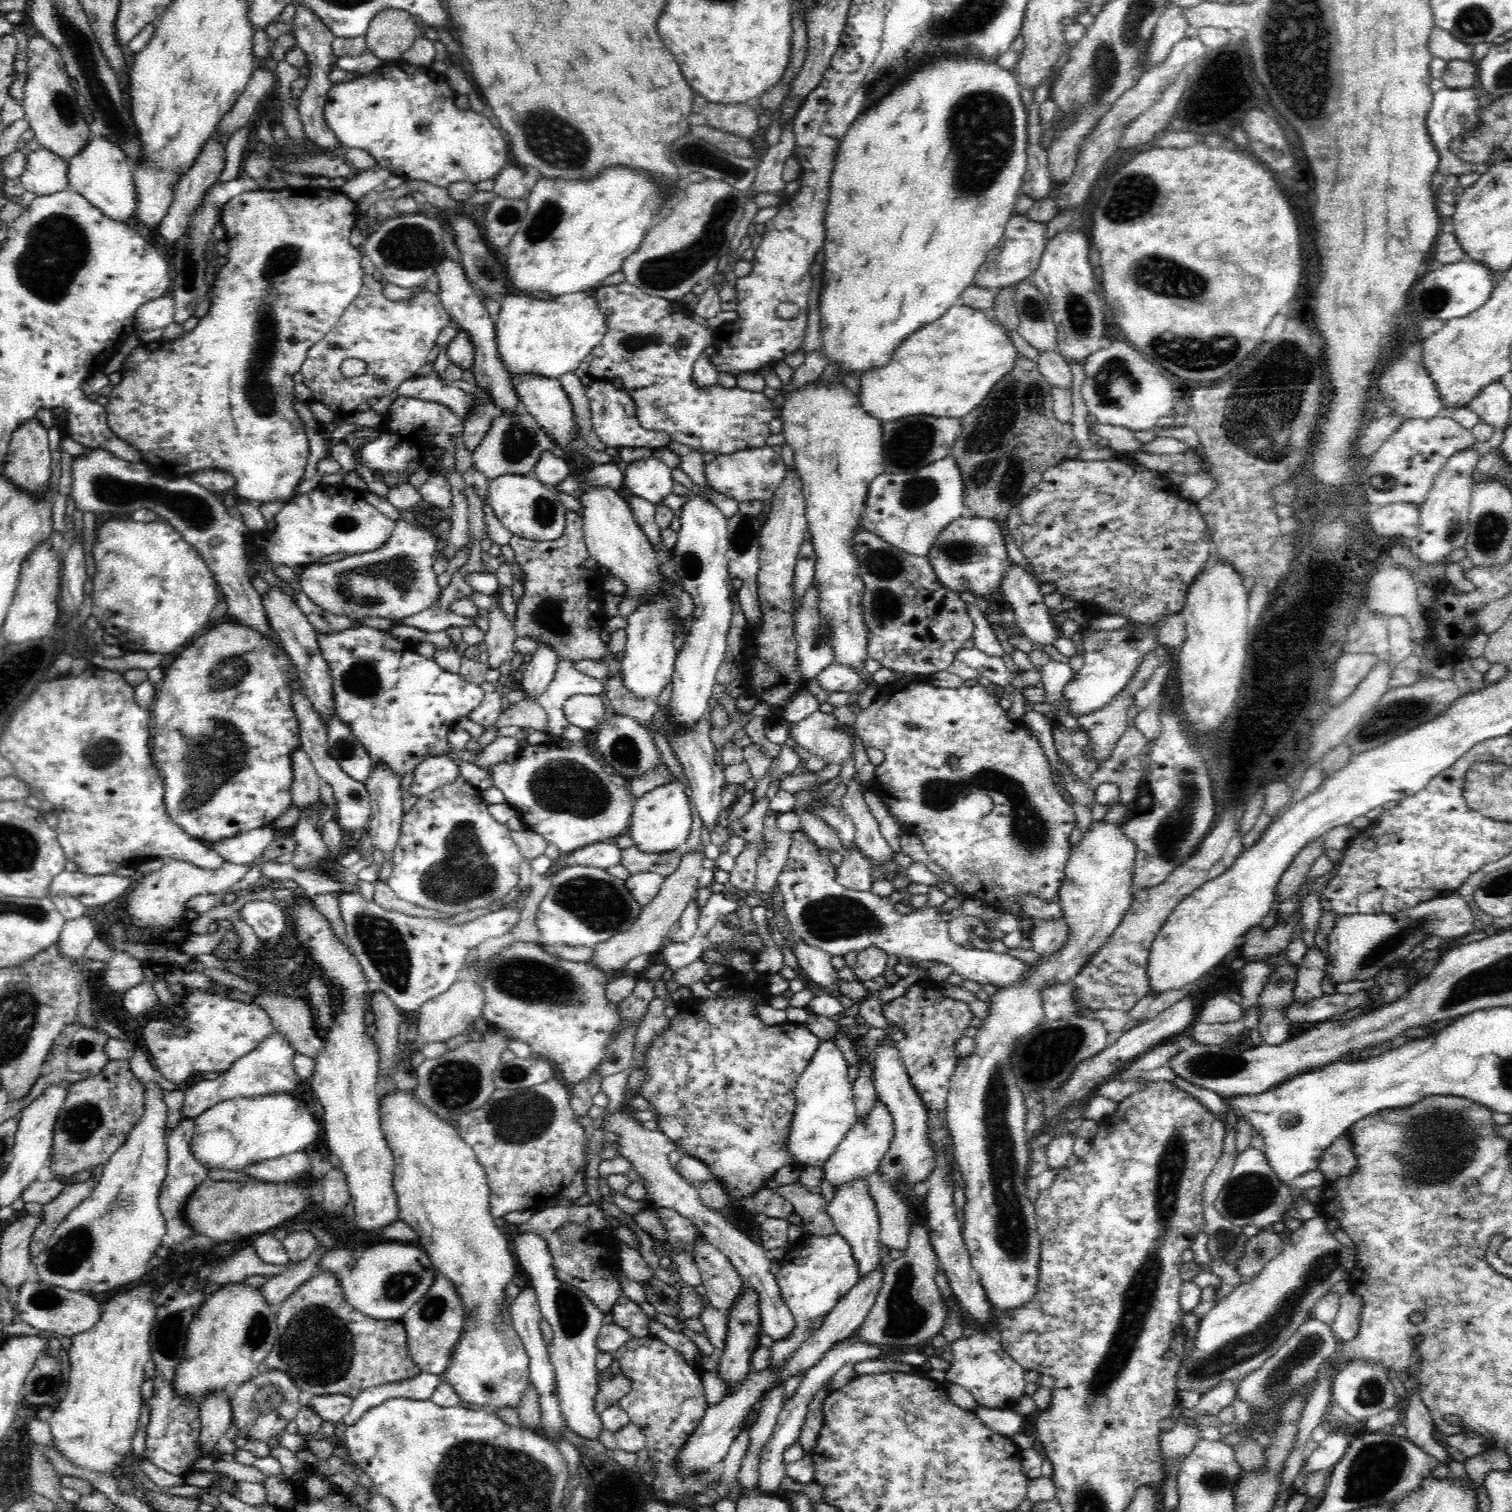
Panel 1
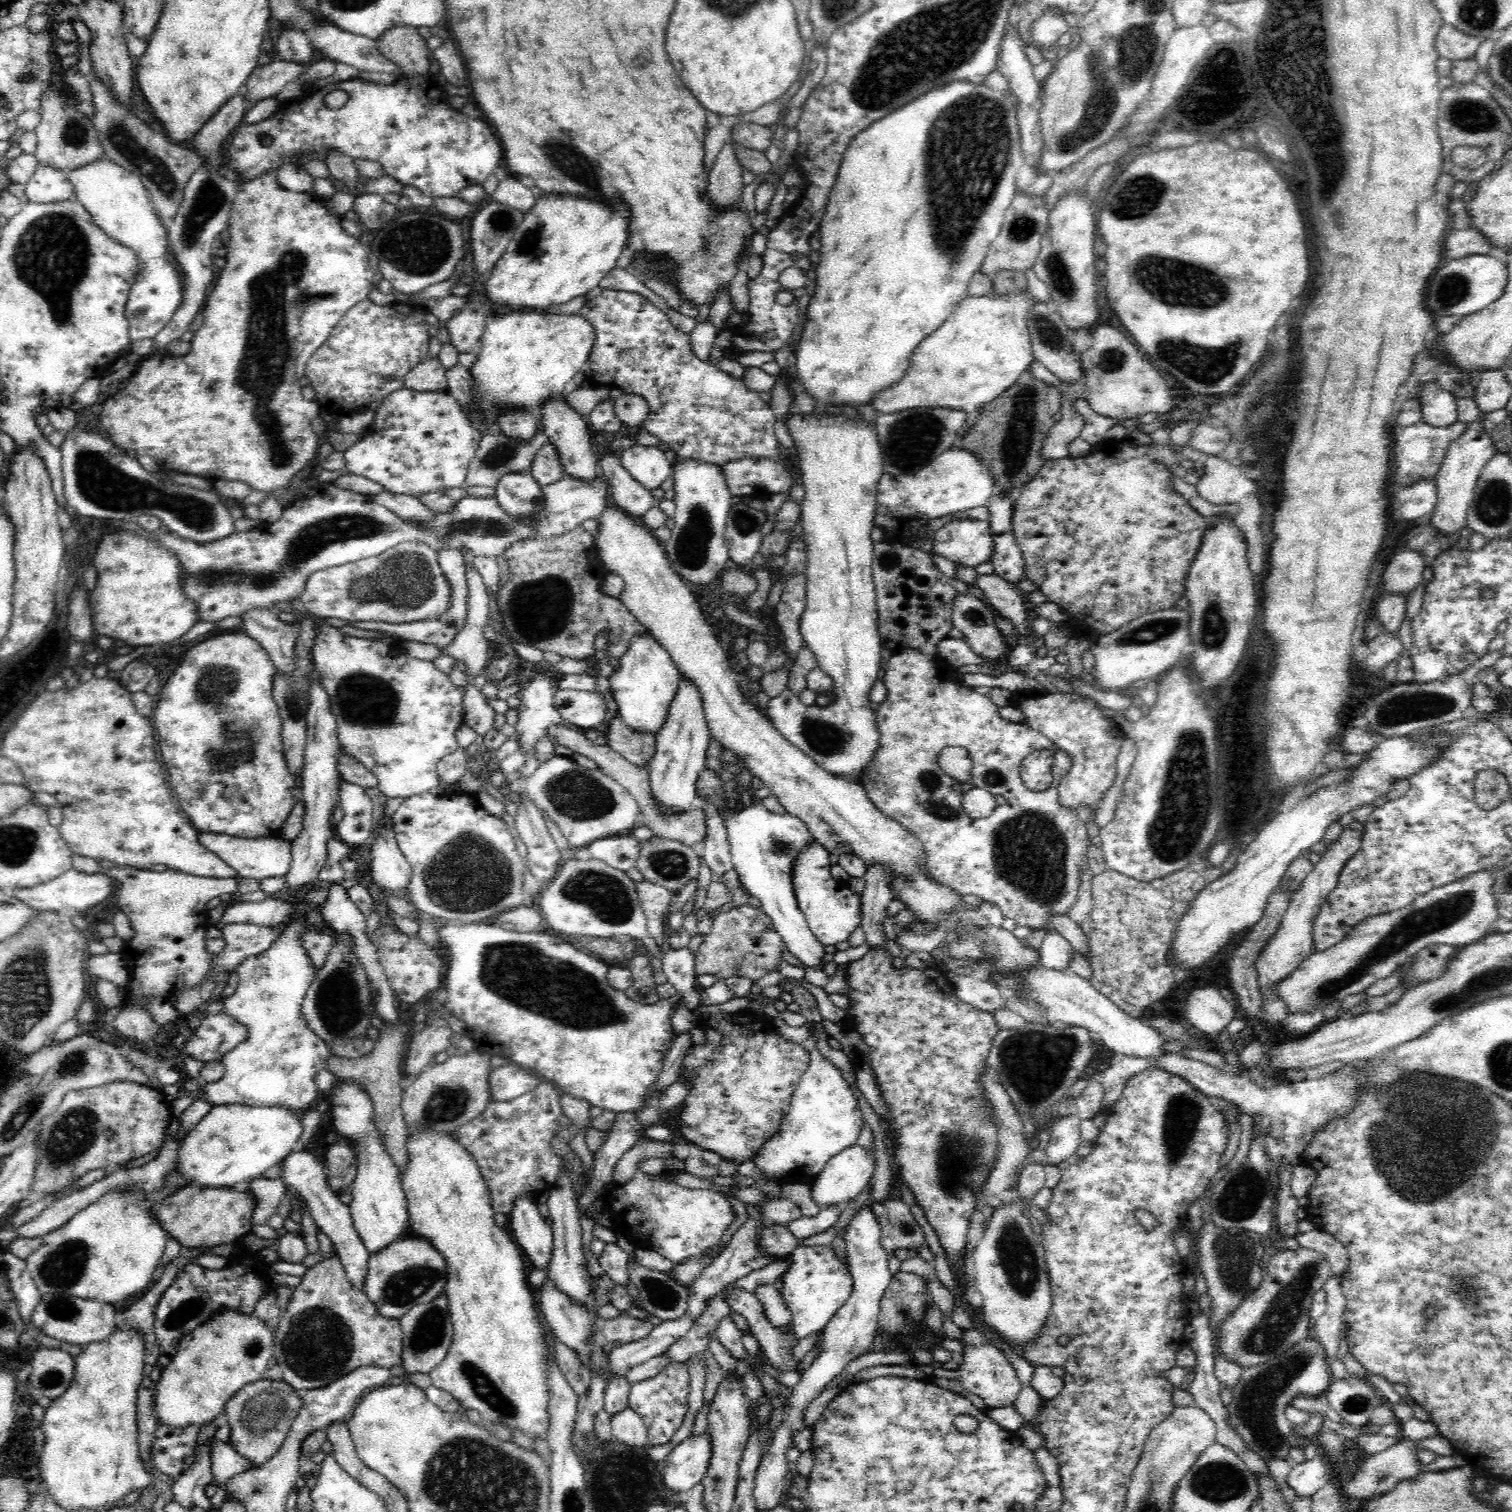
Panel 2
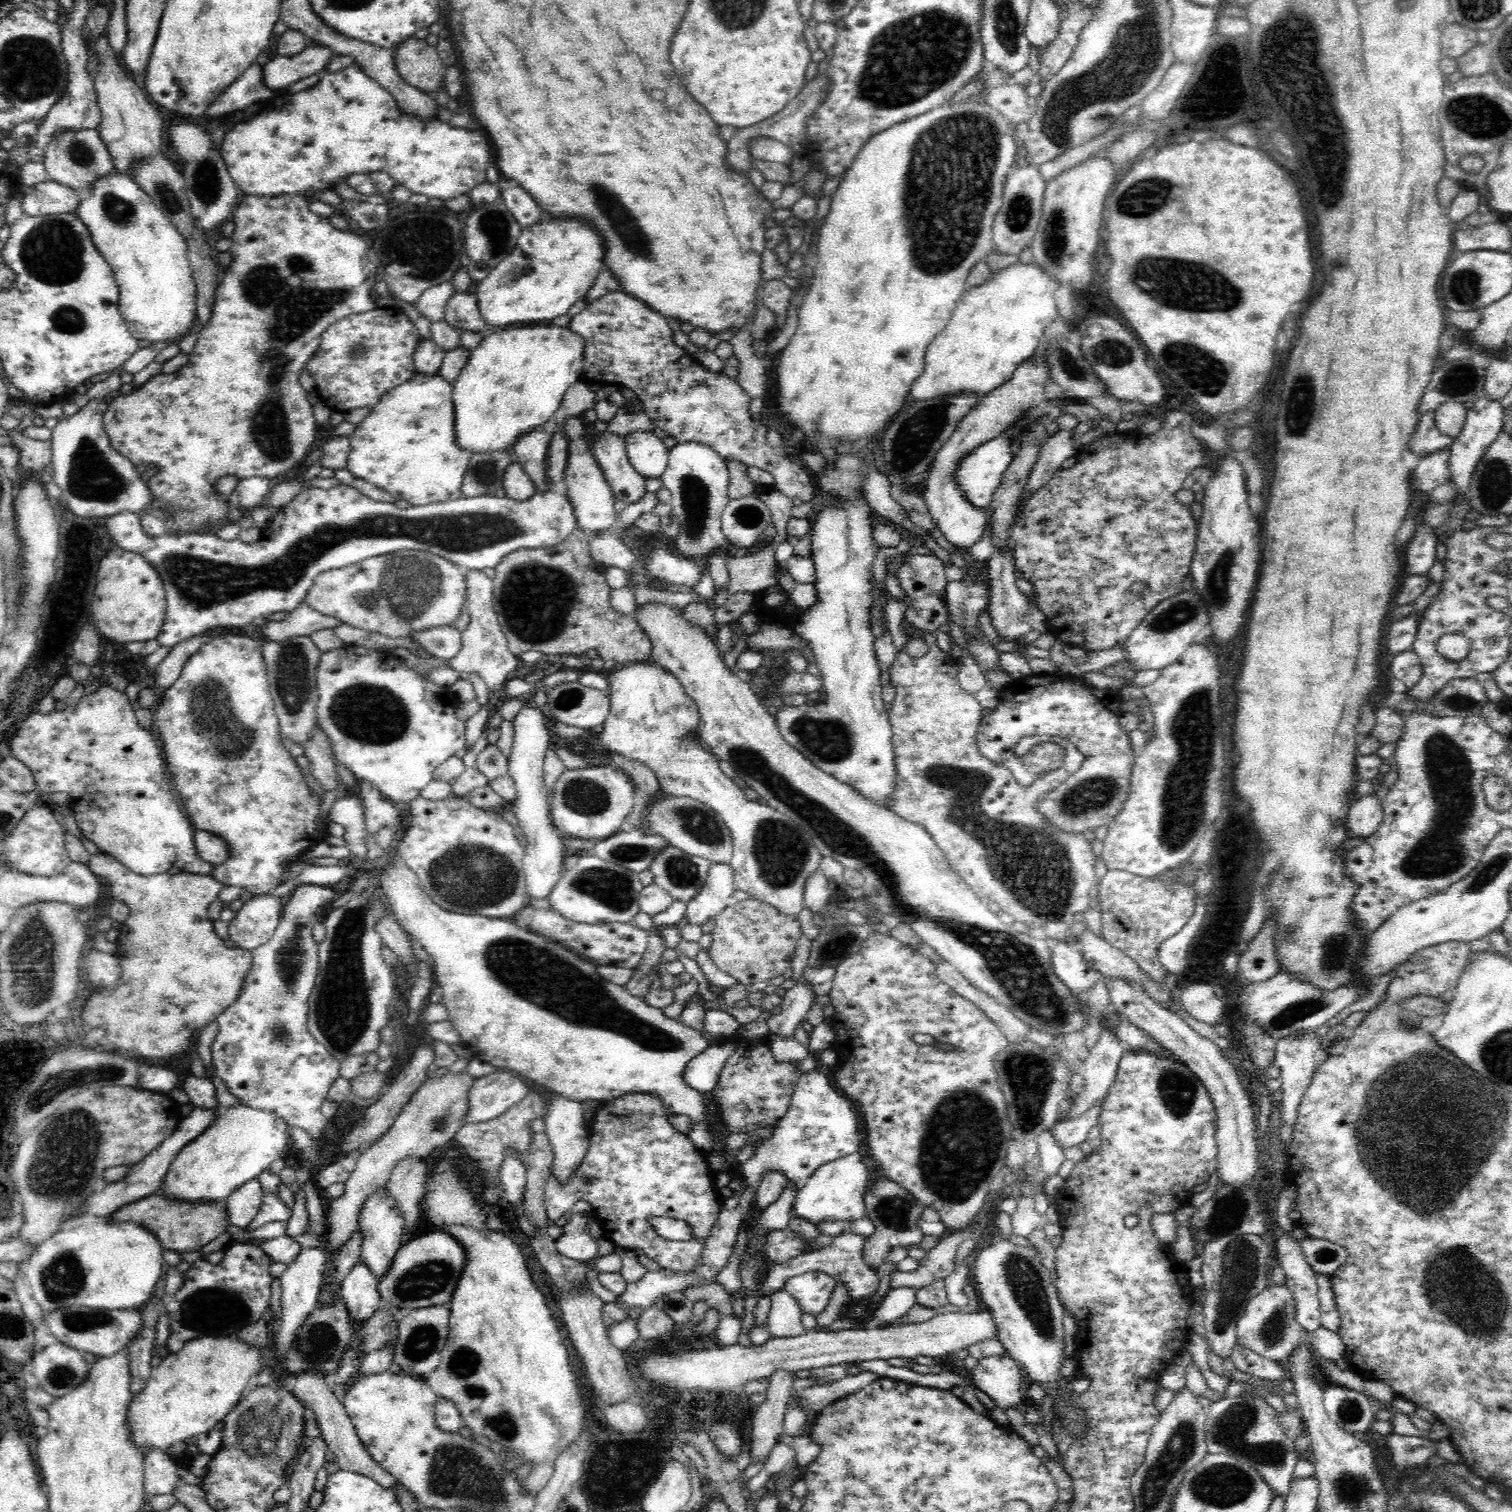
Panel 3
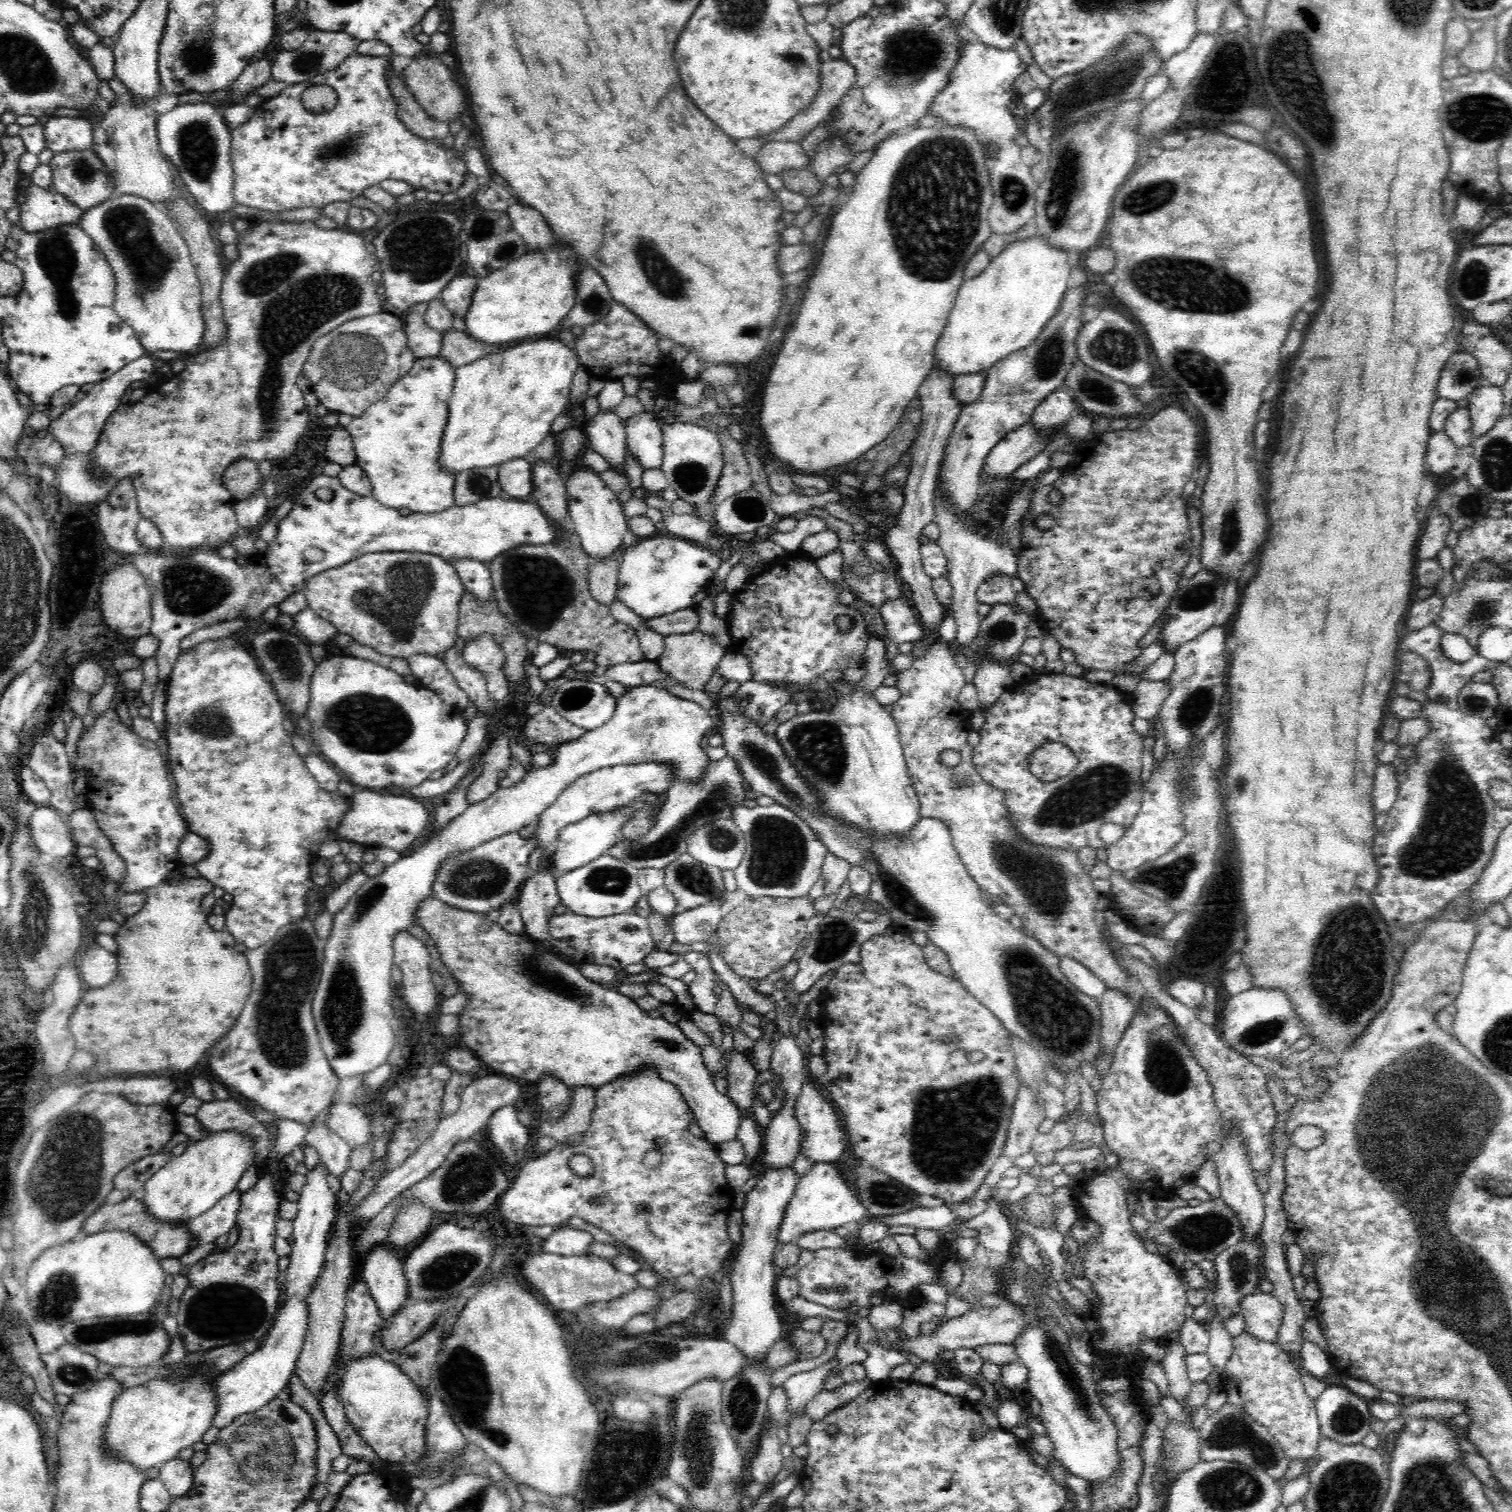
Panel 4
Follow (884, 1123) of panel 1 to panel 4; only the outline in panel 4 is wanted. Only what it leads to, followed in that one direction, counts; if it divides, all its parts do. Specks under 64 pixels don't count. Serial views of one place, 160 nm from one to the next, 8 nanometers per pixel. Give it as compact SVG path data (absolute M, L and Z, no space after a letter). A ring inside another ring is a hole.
M838 1162L818 1163L796 1184L794 1196L785 1208L778 1232L778 1244L793 1243L813 1231L833 1231L849 1222L858 1223L867 1215L870 1220L882 1220L880 1216L869 1214L868 1209L860 1202L858 1191L850 1189Z

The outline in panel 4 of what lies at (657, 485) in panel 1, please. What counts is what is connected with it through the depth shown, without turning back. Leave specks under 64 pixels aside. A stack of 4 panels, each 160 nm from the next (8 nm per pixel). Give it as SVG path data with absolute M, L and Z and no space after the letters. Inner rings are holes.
M644 412L625 420L627 449L645 469L661 468L663 463L663 425Z

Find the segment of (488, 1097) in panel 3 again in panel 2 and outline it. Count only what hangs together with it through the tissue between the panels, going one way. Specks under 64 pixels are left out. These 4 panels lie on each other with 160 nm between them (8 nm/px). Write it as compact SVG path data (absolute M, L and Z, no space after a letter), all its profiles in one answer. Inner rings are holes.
M510 1062L508 1065L494 1067L490 1073L489 1086L492 1101L510 1101L538 1087L540 1081L535 1073Z

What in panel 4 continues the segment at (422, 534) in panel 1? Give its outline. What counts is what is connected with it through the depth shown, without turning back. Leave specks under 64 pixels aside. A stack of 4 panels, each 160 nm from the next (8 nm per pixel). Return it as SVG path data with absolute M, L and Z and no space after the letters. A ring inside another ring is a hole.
M371 552L358 558L350 560L346 564L341 564L336 568L319 572L316 576L311 576L306 580L301 590L306 596L307 606L323 619L331 623L338 633L344 638L353 640L359 645L374 649L381 655L392 658L412 657L418 654L430 656L442 656L454 646L460 646L457 629L459 626L459 604L461 596L465 591L462 579L459 577L457 570L441 556L423 552Z

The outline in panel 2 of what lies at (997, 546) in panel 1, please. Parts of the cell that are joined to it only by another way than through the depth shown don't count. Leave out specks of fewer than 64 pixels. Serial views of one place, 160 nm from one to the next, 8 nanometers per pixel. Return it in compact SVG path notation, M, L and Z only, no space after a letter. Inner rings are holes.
M956 518L950 520L933 534L935 552L955 564L975 568L991 560L993 534L988 520Z

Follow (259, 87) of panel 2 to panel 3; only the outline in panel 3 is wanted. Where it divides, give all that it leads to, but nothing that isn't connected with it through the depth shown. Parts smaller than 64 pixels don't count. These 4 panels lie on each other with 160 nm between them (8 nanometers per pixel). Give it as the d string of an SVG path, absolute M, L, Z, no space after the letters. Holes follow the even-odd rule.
M317 43L306 45L306 48L294 56L274 56L264 66L264 83L266 87L278 94L286 92L287 87L302 78L320 75L332 60L332 49Z

